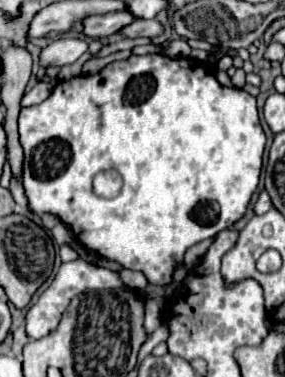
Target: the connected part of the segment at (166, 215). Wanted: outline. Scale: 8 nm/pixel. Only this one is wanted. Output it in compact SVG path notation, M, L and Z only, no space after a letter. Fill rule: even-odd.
M145 54L145 56L129 56L127 60L113 62L105 66L101 72L93 76L75 76L71 80L59 82L51 96L35 106L23 108L19 114L19 136L21 144L25 150L25 166L23 166L23 188L29 200L29 208L35 214L55 214L65 222L75 236L91 250L97 254L119 262L123 268L131 270L141 270L149 282L153 284L169 284L171 282L171 272L177 262L183 260L183 254L189 246L213 238L225 228L231 228L239 218L245 216L247 206L251 202L253 192L257 190L259 176L261 176L261 158L263 158L263 148L265 148L265 132L261 128L259 116L257 116L257 104L251 94L245 90L237 88L225 88L217 82L212 70L202 63L195 62L191 58L179 60L179 58L169 58L165 54ZM115 168L121 178L123 178L123 188L115 198L103 198L93 192L93 178L103 172Z

